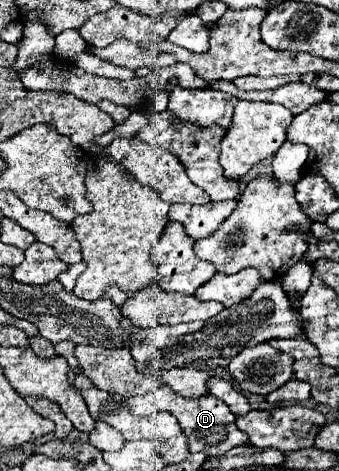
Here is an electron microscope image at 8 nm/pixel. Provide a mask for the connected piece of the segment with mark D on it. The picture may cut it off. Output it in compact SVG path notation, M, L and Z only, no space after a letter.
M159 385L153 391L145 393L145 395L135 395L127 399L129 409L133 415L137 417L147 417L147 407L155 407L155 411L167 411L171 415L175 415L179 419L179 425L183 429L183 433L189 439L189 449L191 453L205 453L209 455L223 455L225 451L247 443L245 433L237 429L235 421L227 423L227 407L221 399L217 397L205 397L205 399L185 399L181 395L177 395L175 391L171 391L171 387Z

